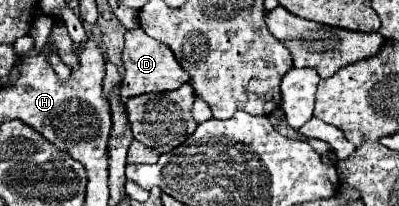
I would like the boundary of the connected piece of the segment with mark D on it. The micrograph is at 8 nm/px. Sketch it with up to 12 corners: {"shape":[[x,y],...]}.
{"shape":[[126,31],[122,99],[190,79],[166,45]]}

